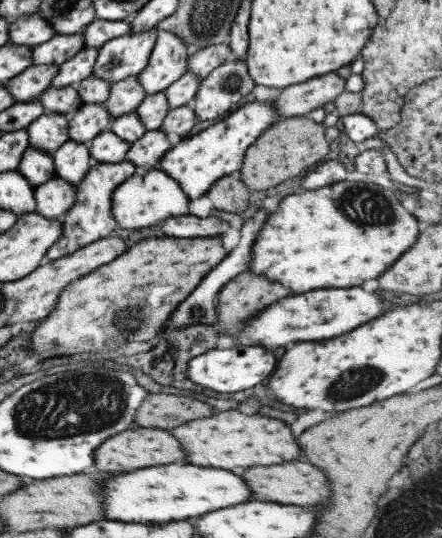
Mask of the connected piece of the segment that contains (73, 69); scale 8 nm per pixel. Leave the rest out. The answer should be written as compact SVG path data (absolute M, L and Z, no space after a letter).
M83 47L80 49L76 55L58 66L58 72L52 78L51 86L75 86L82 79L86 79L92 73L92 66L97 55L98 49L94 49L94 47Z

